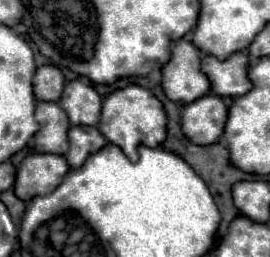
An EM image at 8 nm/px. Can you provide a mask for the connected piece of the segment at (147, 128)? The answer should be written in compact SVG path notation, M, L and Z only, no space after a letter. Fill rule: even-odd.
M128 85L106 97L98 129L110 143L118 145L128 155L128 159L136 161L140 145L158 147L166 139L166 113L152 91L140 85Z

